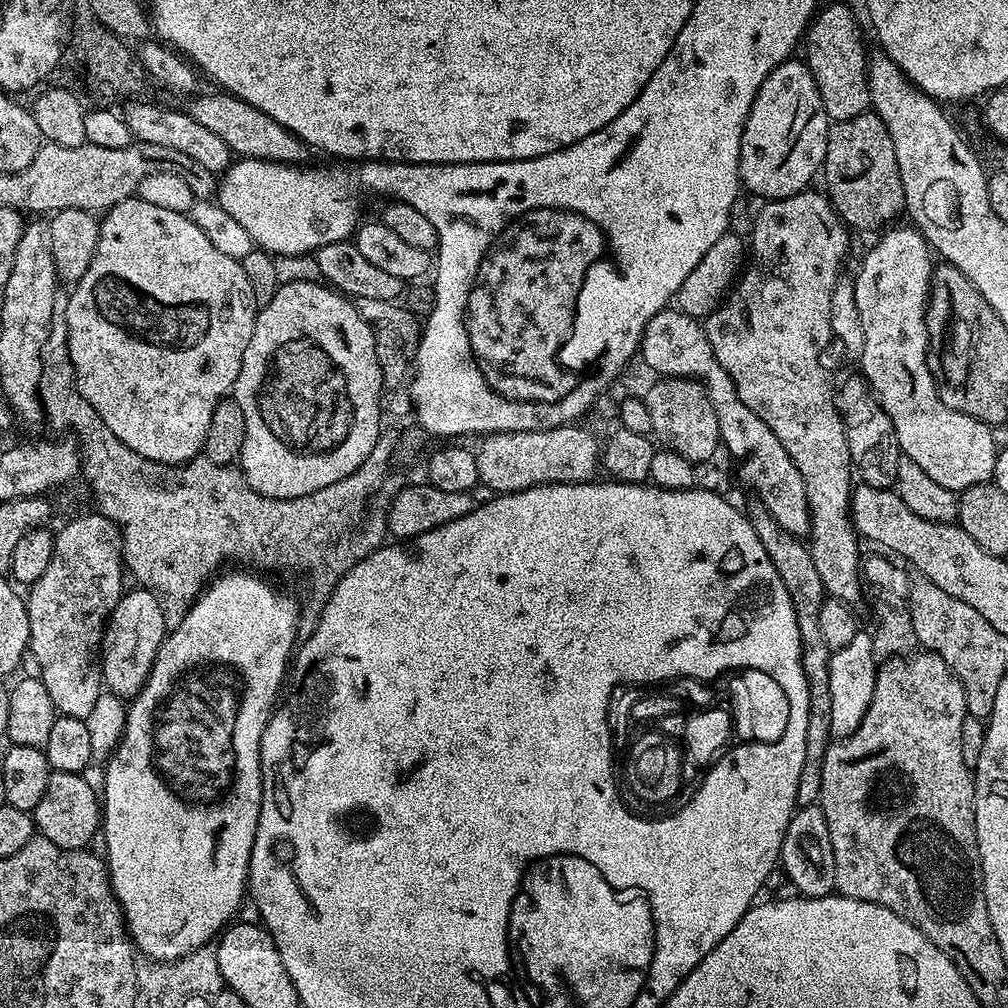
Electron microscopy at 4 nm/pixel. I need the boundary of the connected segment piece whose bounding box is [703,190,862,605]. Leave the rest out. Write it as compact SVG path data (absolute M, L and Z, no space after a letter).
M820 190L812 191L769 200L763 205L765 208L752 224L750 259L730 295L703 321L703 326L714 350L714 358L718 358L722 370L730 374L738 390L738 398L742 398L742 402L746 402L746 406L750 406L750 410L754 410L754 414L758 414L758 418L774 430L774 438L778 438L798 468L808 503L814 567L822 577L825 593L845 604L855 605L862 589L862 540L852 526L854 465L840 416L838 396L820 361L820 344L831 345L834 340L830 326L830 294L834 294L834 286L842 278L840 263L848 252L850 232L827 195Z

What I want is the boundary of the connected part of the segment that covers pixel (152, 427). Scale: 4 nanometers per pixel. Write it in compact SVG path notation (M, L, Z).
M129 198L123 200L103 213L102 219L100 220L100 237L98 238L98 246L94 250L94 258L90 262L90 266L86 266L86 274L82 274L82 278L74 285L70 292L66 317L69 358L73 366L73 373L76 376L76 388L80 392L80 397L86 402L90 402L90 406L94 406L98 418L102 418L102 422L106 422L106 426L114 434L114 438L121 440L134 455L140 457L141 461L149 462L148 460L153 460L156 464L187 465L195 456L201 455L204 451L206 430L210 430L210 418L214 418L214 406L218 406L220 399L227 397L236 387L238 370L242 366L242 354L246 354L246 346L250 346L250 334L254 334L254 322L256 321L258 305L254 298L254 290L250 290L250 282L246 278L246 270L241 261L235 260L227 254L222 254L222 252L210 242L210 239L203 233L203 230L191 220L188 214L185 214L183 211L182 213L175 212L174 209L167 208L164 204L155 204L152 200L140 199L141 198Z

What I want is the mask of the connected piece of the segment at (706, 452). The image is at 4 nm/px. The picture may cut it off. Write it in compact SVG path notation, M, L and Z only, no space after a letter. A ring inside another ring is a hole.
M669 376L657 379L653 389L643 399L650 412L653 423L651 435L661 440L663 447L677 452L692 464L702 461L713 454L722 444L720 423L716 417L716 408L708 397L708 392L698 380L689 380L683 376Z

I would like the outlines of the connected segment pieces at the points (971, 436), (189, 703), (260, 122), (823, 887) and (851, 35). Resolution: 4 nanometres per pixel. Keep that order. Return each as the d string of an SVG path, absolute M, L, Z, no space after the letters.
M892 226L883 233L884 237L869 250L860 264L860 273L854 276L856 285L856 301L858 314L864 320L864 354L862 376L871 387L871 391L879 400L896 428L897 442L901 453L907 459L918 462L934 482L946 486L957 494L964 492L970 486L989 483L994 474L994 462L998 451L998 443L992 437L993 429L983 424L973 416L962 414L958 410L950 410L940 401L936 389L936 378L929 367L928 354L928 321L926 305L928 302L928 287L932 281L934 253L928 247L928 241L915 228L896 228Z
M252 570L247 571L228 572L225 576L217 575L197 596L195 604L184 613L179 626L165 635L152 663L148 681L136 696L131 697L127 705L125 730L120 744L108 757L104 768L102 840L104 836L105 850L103 851L106 853L108 877L120 908L124 912L124 923L128 926L128 934L132 938L133 945L138 949L141 957L144 956L152 962L181 960L194 949L205 947L211 941L208 939L212 935L213 939L233 919L231 916L239 910L240 903L246 900L250 854L262 810L262 770L260 769L262 734L266 730L268 719L272 717L277 707L282 685L286 680L286 669L294 656L294 645L297 643L296 623L300 620L300 608L296 605L294 597L271 588L260 577L263 575Z
M216 90L213 96L197 94L187 101L186 111L190 118L196 122L202 122L213 134L218 134L226 146L232 148L237 157L246 160L265 160L266 162L278 162L279 164L303 165L310 153L309 145L298 139L286 126L274 122L270 114L250 106L245 100L239 100L223 90Z
M819 803L797 807L790 818L790 826L786 826L786 834L782 838L779 867L783 868L787 883L793 884L801 897L830 896L836 892L834 846L830 846L826 814L822 814Z
M828 4L813 15L803 41L802 48L808 51L806 63L814 82L818 86L818 94L822 98L822 106L826 110L829 121L851 120L856 115L869 111L872 99L868 89L868 69L866 52L864 56L864 40L860 37L860 24L856 16L844 4Z

